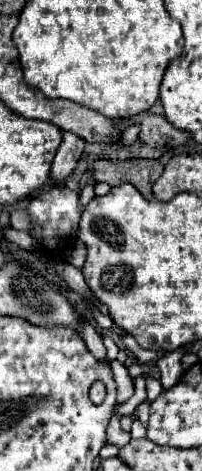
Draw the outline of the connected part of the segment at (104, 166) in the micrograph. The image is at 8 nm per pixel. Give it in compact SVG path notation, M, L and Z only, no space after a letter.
M98 159L94 163L94 181L106 181L112 187L132 183L148 201L154 199L152 185L162 175L162 163L156 159Z

